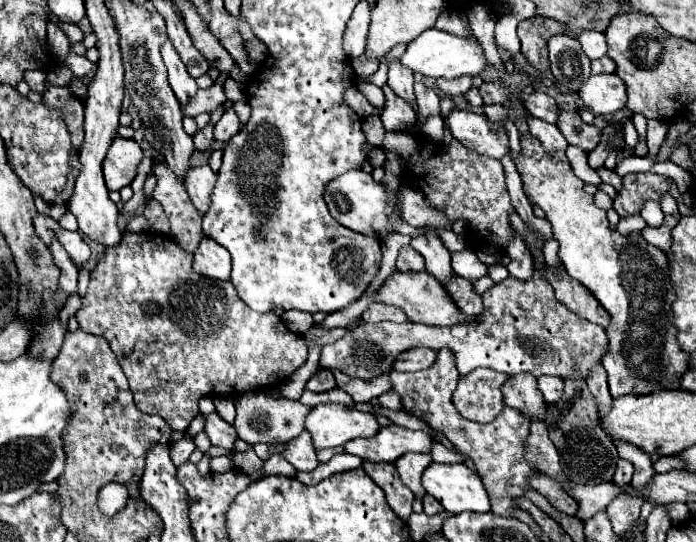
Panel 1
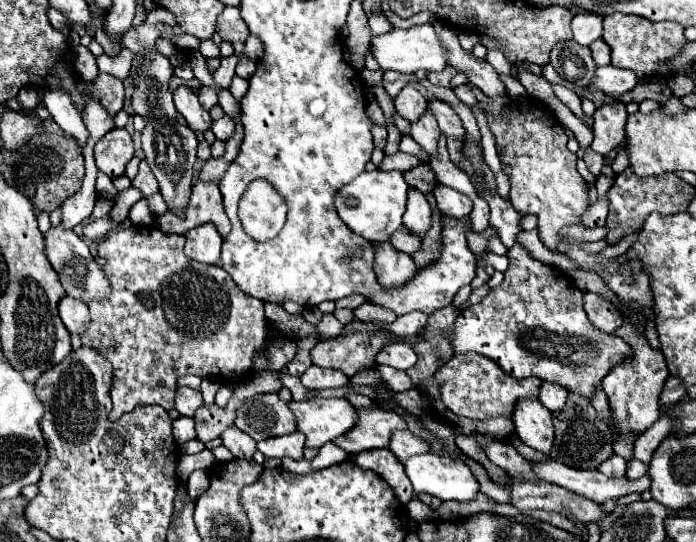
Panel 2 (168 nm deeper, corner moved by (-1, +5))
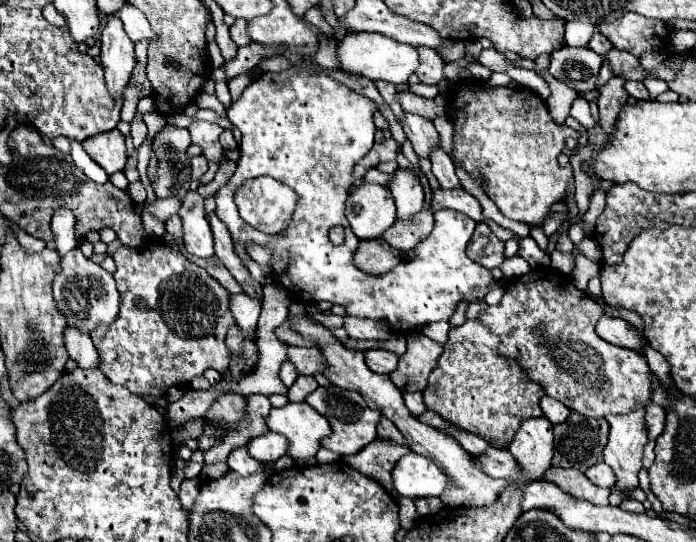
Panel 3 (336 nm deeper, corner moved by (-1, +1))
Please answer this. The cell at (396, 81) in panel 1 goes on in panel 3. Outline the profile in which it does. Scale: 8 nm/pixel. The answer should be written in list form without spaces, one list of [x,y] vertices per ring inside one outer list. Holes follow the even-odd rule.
[[[405,114],[401,124],[403,124],[403,130],[405,130],[407,138],[411,140],[413,150],[417,152],[417,156],[429,158],[435,148],[441,148],[439,132],[435,130],[431,120],[421,118],[417,114]]]

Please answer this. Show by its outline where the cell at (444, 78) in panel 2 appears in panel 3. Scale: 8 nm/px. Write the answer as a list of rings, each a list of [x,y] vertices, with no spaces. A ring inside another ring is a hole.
[[[417,46],[419,52],[419,66],[415,70],[415,74],[419,76],[419,82],[423,84],[437,84],[439,80],[443,80],[443,60],[441,56],[427,46]]]

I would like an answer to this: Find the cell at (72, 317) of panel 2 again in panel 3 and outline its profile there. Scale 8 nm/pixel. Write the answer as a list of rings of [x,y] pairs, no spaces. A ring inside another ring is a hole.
[[[65,330],[65,346],[69,352],[69,358],[77,362],[79,368],[83,370],[91,370],[99,366],[99,356],[97,350],[91,342],[91,336],[83,334],[81,330]]]

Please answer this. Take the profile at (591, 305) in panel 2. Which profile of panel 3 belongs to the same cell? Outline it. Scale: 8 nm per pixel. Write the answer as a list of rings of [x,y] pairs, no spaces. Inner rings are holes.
[[[603,316],[597,324],[597,334],[611,342],[613,346],[629,348],[635,352],[643,352],[643,336],[635,326],[625,322],[623,318],[613,318],[613,316]]]

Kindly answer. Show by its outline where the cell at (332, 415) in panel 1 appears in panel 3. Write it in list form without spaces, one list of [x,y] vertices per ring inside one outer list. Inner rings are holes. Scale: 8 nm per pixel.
[[[305,402],[285,404],[283,408],[271,408],[265,424],[271,432],[277,432],[289,440],[289,456],[307,460],[319,450],[319,440],[331,434],[329,422],[311,410]]]

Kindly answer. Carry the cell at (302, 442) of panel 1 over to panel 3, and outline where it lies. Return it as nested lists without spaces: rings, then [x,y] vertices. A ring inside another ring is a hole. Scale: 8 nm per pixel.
[[[265,432],[261,436],[251,438],[245,444],[245,448],[247,448],[251,458],[255,458],[263,464],[269,464],[269,462],[275,462],[275,460],[279,460],[281,456],[287,454],[287,440],[281,438],[281,434]]]

